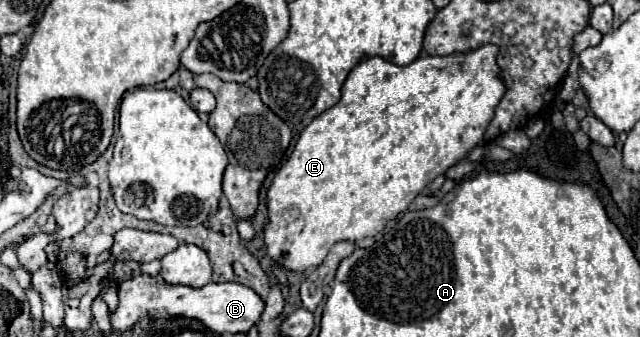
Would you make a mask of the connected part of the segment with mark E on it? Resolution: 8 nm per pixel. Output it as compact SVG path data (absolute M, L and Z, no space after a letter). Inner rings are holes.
M481 45L477 49L471 49L467 53L453 53L447 57L439 57L439 55L423 55L417 57L413 63L399 67L395 63L385 61L383 57L369 57L365 61L361 61L347 77L345 85L343 85L343 95L341 101L327 109L325 113L321 113L319 117L315 117L299 135L299 141L289 157L289 161L277 171L269 191L267 191L267 207L269 207L269 225L265 227L265 245L267 245L267 253L271 255L271 259L275 259L281 267L291 269L291 271L307 271L311 267L317 267L323 263L327 251L337 243L337 241L359 241L371 235L377 235L385 223L389 219L393 219L395 215L399 215L401 211L405 211L409 207L409 203L427 187L429 181L433 181L435 177L443 175L453 163L461 161L469 151L473 151L477 145L481 145L483 135L493 119L495 107L501 101L501 97L505 95L505 83L501 81L501 67L497 65L497 55L499 55L499 47L497 45Z

